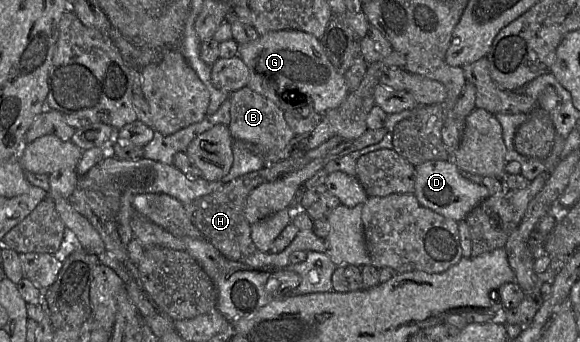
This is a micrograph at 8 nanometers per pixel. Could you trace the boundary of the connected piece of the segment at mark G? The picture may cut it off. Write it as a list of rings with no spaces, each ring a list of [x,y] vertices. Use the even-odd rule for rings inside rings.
[[[293,29],[270,31],[260,35],[257,39],[239,44],[238,54],[249,70],[249,81],[247,86],[253,91],[265,96],[281,107],[283,90],[296,91],[297,96],[303,92],[308,100],[309,113],[314,111],[324,115],[327,110],[338,107],[349,95],[345,81],[345,74],[336,69],[328,59],[319,38],[314,35]]]

